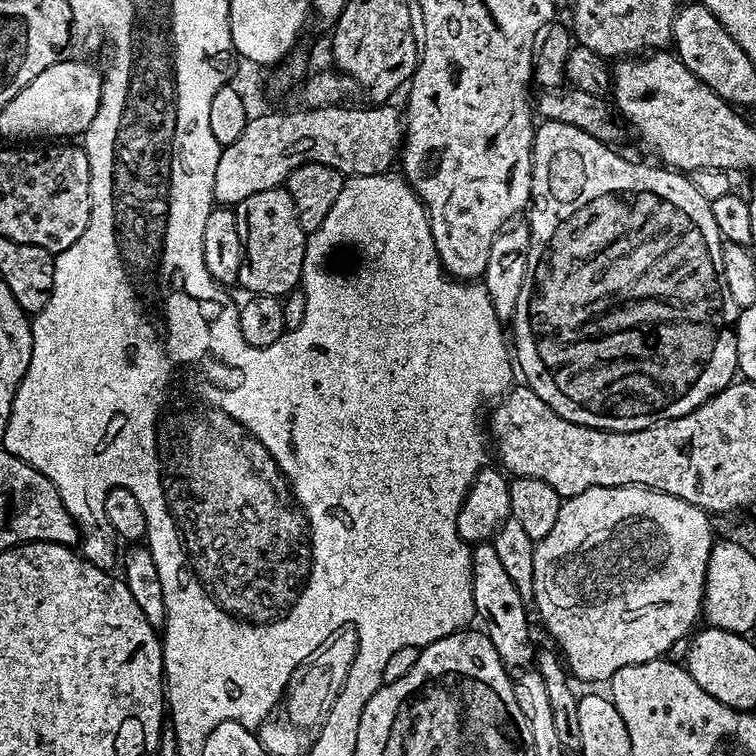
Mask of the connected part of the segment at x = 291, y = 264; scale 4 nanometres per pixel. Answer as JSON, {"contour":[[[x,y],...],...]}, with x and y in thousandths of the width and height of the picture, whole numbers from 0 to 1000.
{"contour":[[[380,247],[347,251],[343,257],[331,257],[310,279],[315,288],[315,310],[323,327],[323,345],[317,353],[316,380],[324,381],[324,388],[336,392],[369,392],[372,394],[384,386],[393,385],[402,362],[402,337],[405,336],[405,311],[390,278],[389,263],[381,255]]]}

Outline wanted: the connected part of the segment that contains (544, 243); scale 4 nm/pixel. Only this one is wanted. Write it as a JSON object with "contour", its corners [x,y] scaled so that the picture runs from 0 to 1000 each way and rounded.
{"contour":[[[720,159],[710,168],[704,189],[704,263],[696,280],[701,341],[696,352],[696,373],[690,373],[690,389],[685,389],[683,414],[675,425],[675,450],[680,456],[687,496],[688,492],[693,496],[692,507],[704,513],[706,521],[733,542],[733,548],[761,561],[799,566],[804,571],[843,571],[878,556],[913,548],[970,507],[976,492],[976,409],[971,394],[966,394],[966,378],[960,378],[960,362],[955,357],[955,313],[950,294],[944,294],[939,266],[919,249],[906,229],[882,220],[861,222],[857,217],[840,217],[819,206],[815,198],[775,177],[775,172],[765,172],[765,167],[754,167],[749,161]]]}

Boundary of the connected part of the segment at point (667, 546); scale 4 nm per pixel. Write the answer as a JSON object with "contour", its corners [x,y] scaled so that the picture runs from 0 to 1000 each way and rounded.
{"contour":[[[845,643],[776,646],[742,665],[738,690],[728,706],[708,716],[702,798],[761,898],[808,901],[823,881],[872,873],[888,864],[892,849],[917,835],[915,824],[929,815],[934,754],[944,718],[937,688],[938,679],[930,672]]]}

